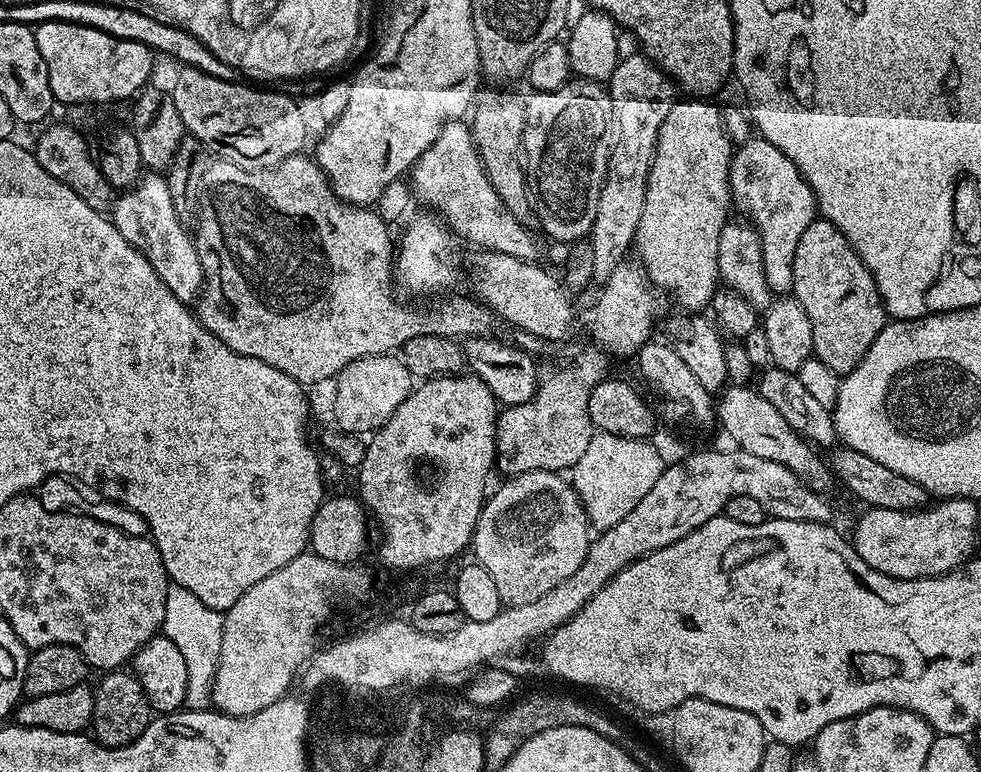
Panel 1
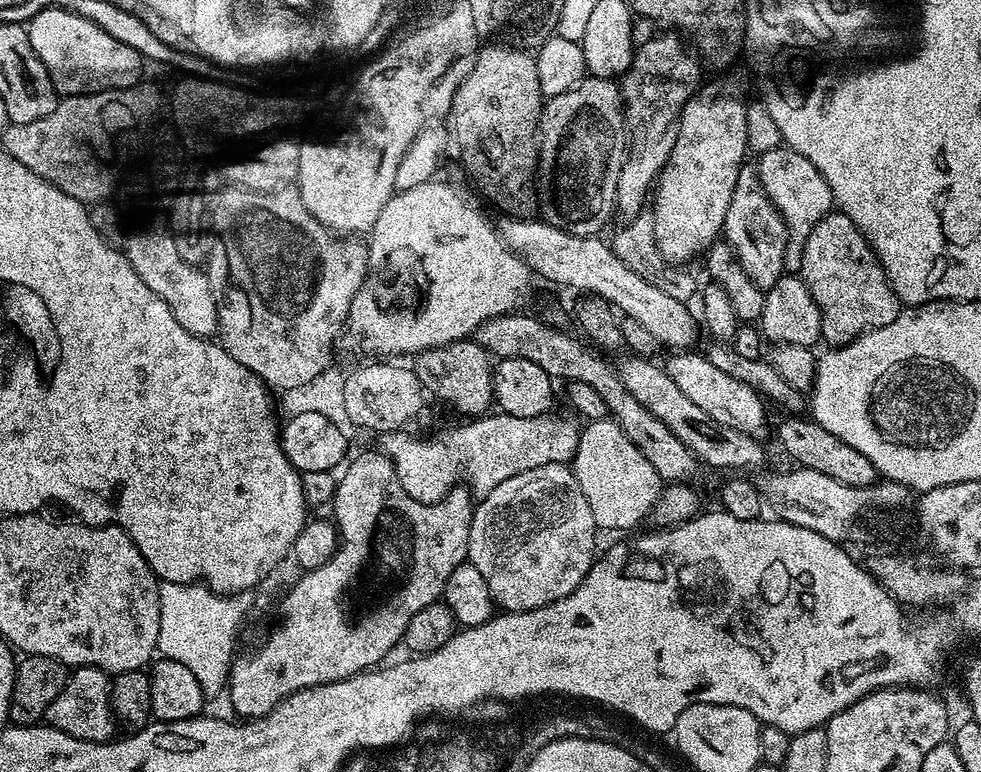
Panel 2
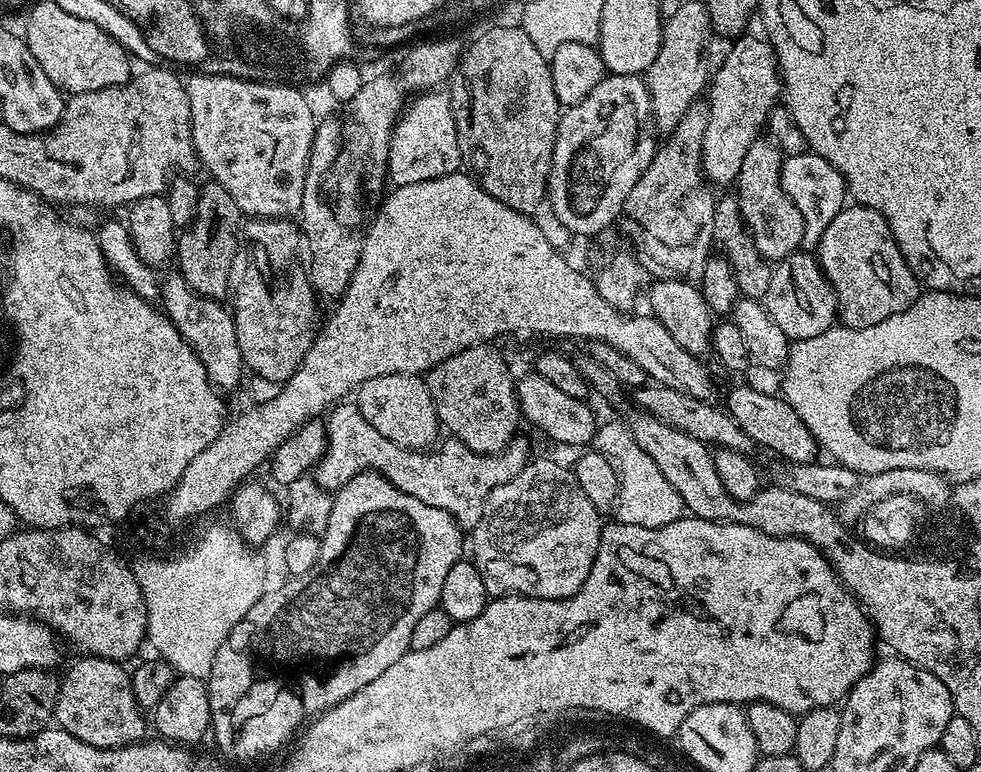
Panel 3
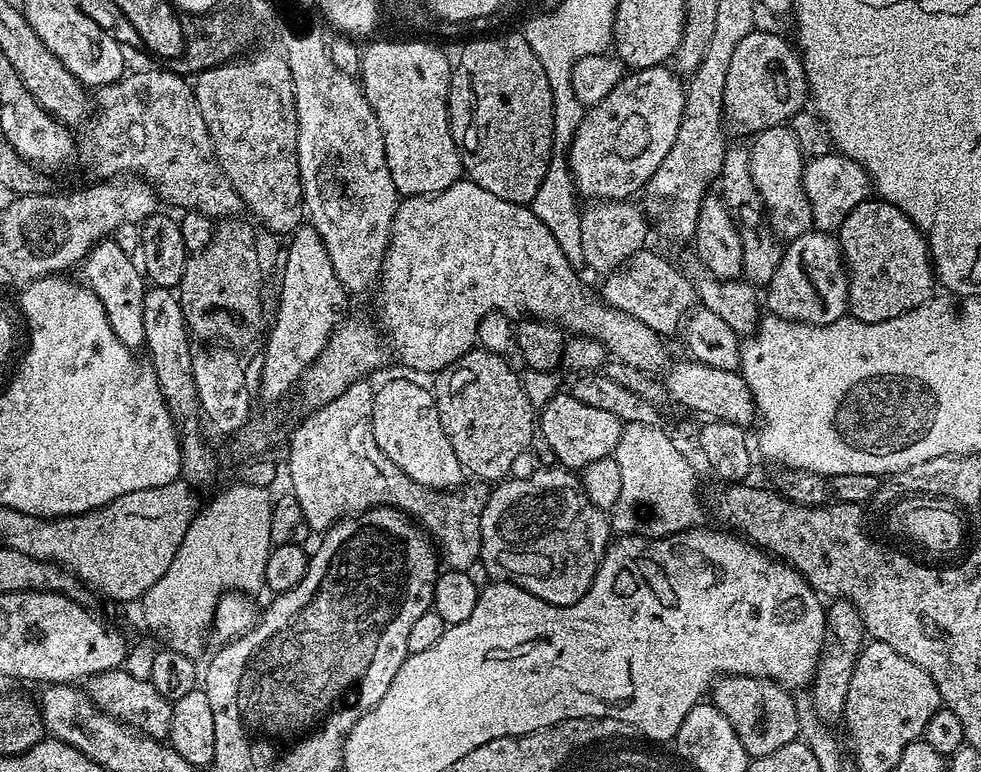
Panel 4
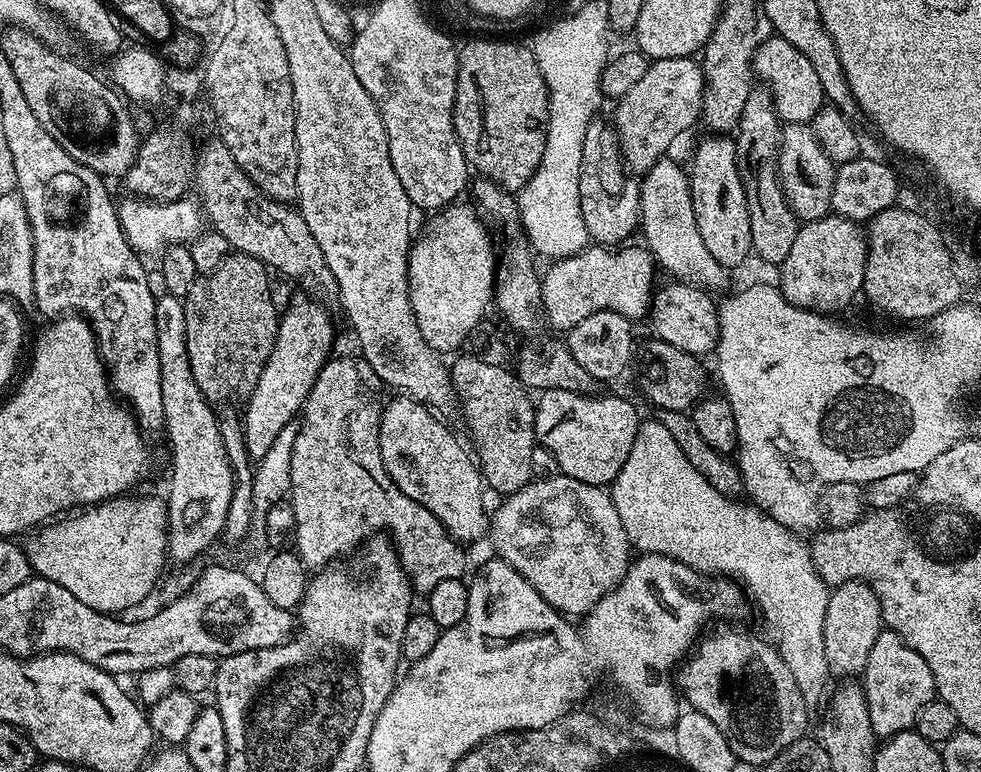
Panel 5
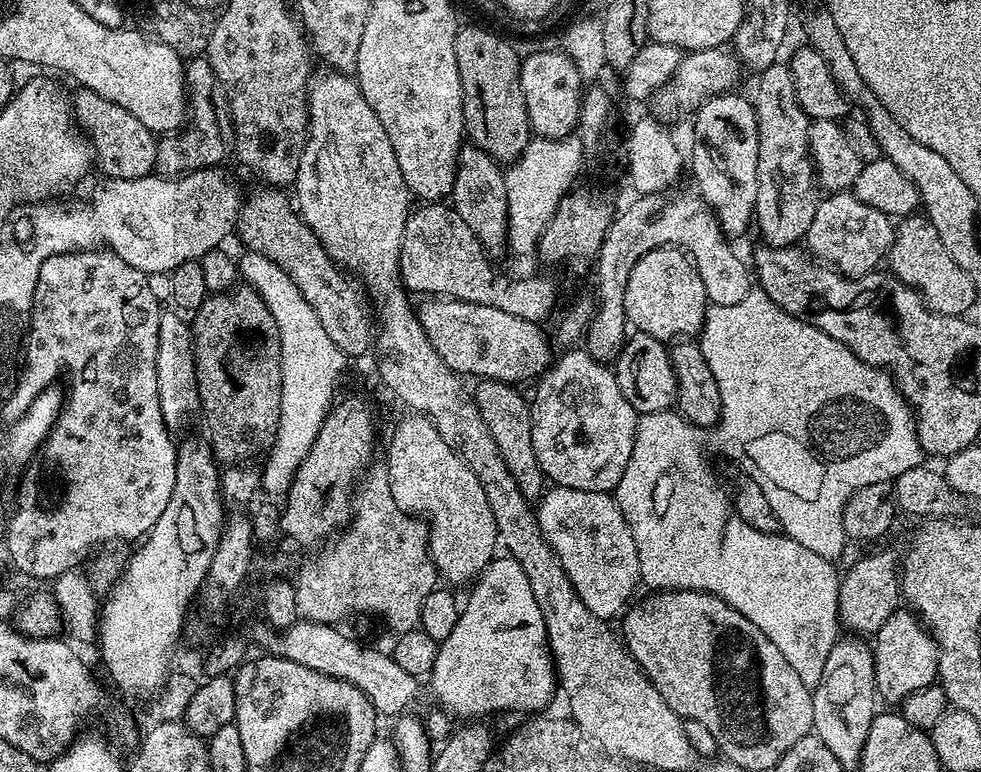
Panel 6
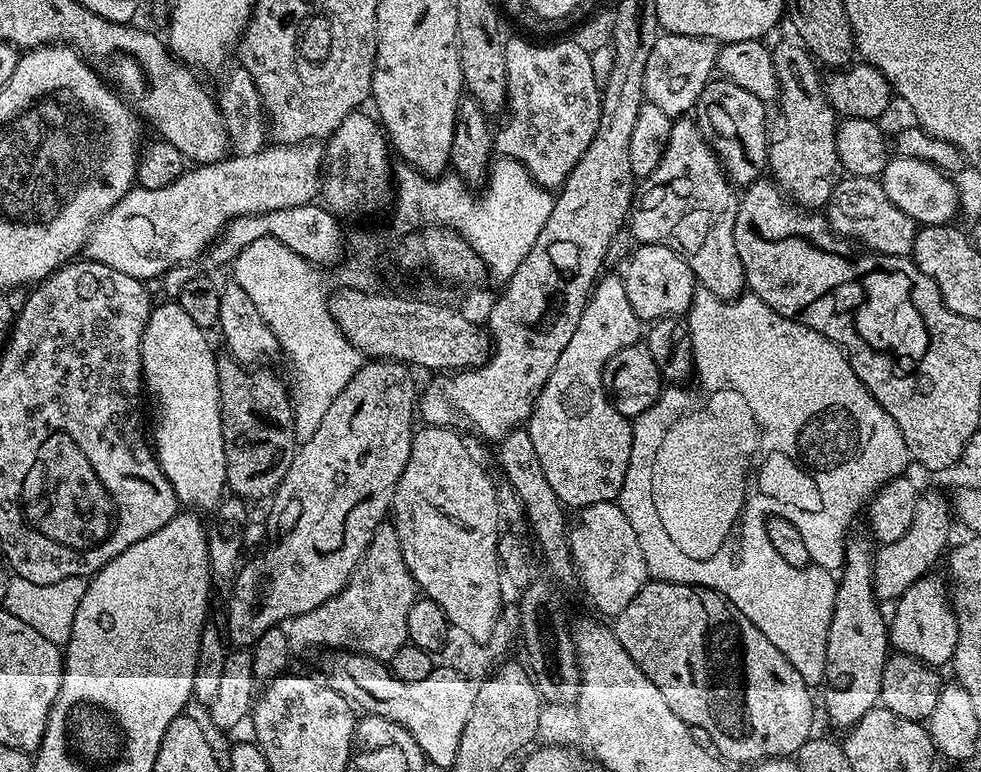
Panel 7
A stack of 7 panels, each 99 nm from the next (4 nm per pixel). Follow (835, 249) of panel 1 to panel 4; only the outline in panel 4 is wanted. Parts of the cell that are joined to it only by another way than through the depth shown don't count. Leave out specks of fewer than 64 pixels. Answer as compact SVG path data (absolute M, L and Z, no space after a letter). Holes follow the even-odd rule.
M879 198L858 202L850 214L846 214L838 229L840 254L848 269L848 312L862 322L886 322L906 314L922 302L932 299L938 281L928 254L928 241L901 208Z

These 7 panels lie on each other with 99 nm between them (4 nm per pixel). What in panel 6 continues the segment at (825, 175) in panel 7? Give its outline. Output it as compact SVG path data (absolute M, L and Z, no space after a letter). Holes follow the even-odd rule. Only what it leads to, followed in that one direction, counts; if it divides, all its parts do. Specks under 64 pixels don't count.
M777 62L759 73L754 105L757 114L758 162L757 204L754 224L770 248L790 248L807 237L818 203L818 181L808 155L809 118L794 90L794 78L787 63Z

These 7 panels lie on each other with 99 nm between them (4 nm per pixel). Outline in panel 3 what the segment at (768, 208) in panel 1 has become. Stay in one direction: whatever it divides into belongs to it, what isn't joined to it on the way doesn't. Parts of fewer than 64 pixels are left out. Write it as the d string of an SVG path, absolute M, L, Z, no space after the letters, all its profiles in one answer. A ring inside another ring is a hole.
M803 150L796 152L793 156L790 154L784 156L782 170L780 171L780 181L782 190L802 210L802 222L804 223L804 243L803 247L808 250L815 249L816 243L822 238L826 226L830 226L834 214L838 214L841 208L846 204L846 185L844 175L826 158L822 158L816 152Z

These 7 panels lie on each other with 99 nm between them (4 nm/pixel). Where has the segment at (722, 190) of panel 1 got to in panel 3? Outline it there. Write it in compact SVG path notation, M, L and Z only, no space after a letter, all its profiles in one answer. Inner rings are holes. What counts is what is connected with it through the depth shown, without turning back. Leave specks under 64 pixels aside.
M745 34L731 41L732 49L724 56L720 69L713 71L706 89L708 105L708 121L706 122L706 138L702 138L702 162L704 175L713 185L735 185L738 170L742 170L742 158L746 158L746 150L761 135L760 127L768 120L772 107L778 104L782 96L780 68L776 65L776 55L771 44L763 35Z

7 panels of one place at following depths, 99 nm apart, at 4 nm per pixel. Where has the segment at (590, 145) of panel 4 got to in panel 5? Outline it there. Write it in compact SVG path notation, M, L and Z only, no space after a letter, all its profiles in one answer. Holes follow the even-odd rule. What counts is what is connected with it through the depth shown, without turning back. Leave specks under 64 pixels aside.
M693 57L662 58L649 63L646 74L630 86L627 94L619 97L616 108L614 127L616 135L620 138L620 149L624 151L624 159L631 171L636 174L649 172L657 162L665 159L668 147L691 126L701 119L700 103L704 97L704 70Z

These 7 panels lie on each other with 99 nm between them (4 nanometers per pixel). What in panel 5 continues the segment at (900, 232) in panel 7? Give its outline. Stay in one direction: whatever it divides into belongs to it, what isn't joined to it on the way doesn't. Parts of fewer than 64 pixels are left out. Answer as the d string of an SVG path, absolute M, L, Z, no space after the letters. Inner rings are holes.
M829 214L801 223L798 234L794 238L794 246L790 246L790 254L786 254L783 264L779 265L780 292L796 308L806 308L809 312L821 314L840 314L844 307L857 295L861 295L866 274L866 258L868 257L868 237L865 229L857 221L847 220L842 216Z

